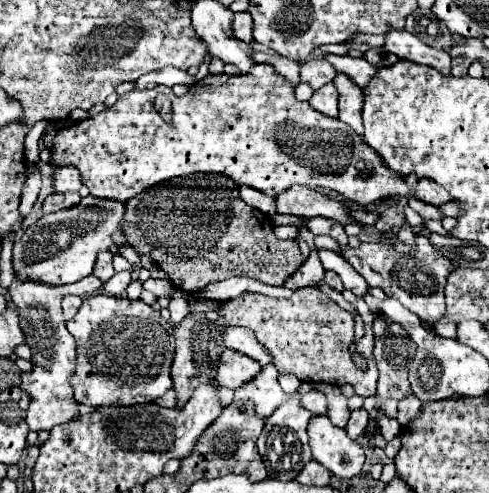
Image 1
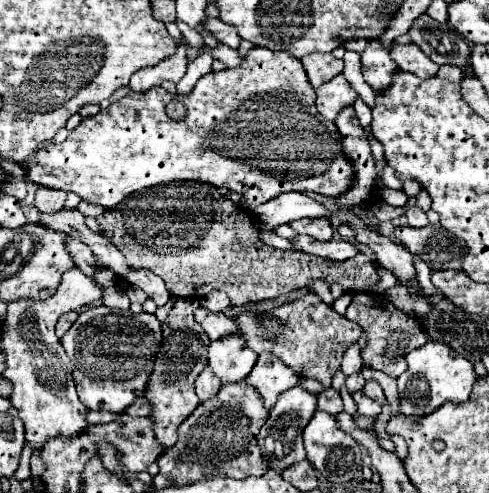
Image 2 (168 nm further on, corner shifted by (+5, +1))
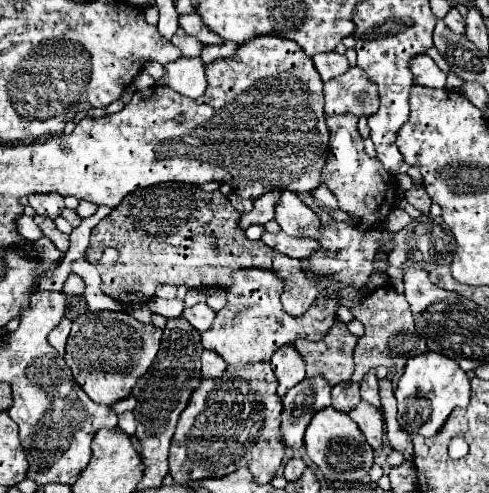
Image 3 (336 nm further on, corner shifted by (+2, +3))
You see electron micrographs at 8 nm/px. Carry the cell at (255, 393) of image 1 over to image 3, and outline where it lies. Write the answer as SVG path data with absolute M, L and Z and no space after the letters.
M291 345L279 347L271 355L269 365L273 367L277 383L279 383L277 397L283 397L291 387L295 387L299 381L305 379L305 363L303 363L301 355Z

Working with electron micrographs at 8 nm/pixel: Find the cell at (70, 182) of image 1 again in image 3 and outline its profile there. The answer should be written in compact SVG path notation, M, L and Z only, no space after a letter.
M59 193L29 195L29 205L35 209L35 213L39 213L43 217L49 217L49 219L57 219L61 215L61 211L65 209L63 197Z

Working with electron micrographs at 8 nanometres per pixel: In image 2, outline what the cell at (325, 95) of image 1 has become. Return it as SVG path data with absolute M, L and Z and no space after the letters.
M336 75L332 81L324 83L316 89L316 107L322 117L334 121L340 109L354 105L358 99L358 93L350 87L350 83L344 79L344 75Z

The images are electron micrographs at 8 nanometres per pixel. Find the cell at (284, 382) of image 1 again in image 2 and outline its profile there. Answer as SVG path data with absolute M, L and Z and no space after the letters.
M300 385L284 391L278 397L278 403L272 407L270 417L260 433L260 447L264 453L264 461L268 463L270 469L282 473L292 463L306 459L306 451L302 447L302 431L312 419L314 411L316 411L316 395L310 391L304 391Z

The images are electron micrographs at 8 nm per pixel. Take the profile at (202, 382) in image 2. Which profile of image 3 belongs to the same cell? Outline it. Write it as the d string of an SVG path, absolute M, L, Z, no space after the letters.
M203 351L201 355L201 375L203 379L215 379L219 375L223 375L223 371L227 369L227 365L223 363L223 359L219 359L219 355L215 355L213 351Z

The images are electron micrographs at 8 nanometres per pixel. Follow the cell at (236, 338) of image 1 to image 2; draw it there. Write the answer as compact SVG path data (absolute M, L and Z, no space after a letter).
M198 307L198 309L194 311L194 317L196 317L196 323L202 325L204 333L206 333L212 341L220 339L220 337L226 335L226 333L236 331L236 323L234 323L230 317L226 317L224 313L212 313L212 311L204 309L204 307Z

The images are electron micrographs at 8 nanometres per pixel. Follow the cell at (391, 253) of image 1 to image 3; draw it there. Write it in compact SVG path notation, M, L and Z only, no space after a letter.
M279 231L279 233L265 233L261 239L269 247L281 251L283 255L297 257L297 259L311 257L315 251L321 249L321 245L315 239L309 239L309 237L289 237L283 231Z

